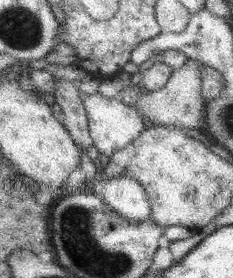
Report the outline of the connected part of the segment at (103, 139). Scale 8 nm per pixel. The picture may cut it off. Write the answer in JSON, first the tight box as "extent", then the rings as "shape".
{"extent":[80,92,146,156],"shape":[[[80,92],[80,96],[88,117],[92,146],[103,155],[111,156],[116,151],[127,147],[146,128],[140,112],[135,107],[124,104],[119,96],[107,98],[99,94],[99,92],[95,94]]]}

